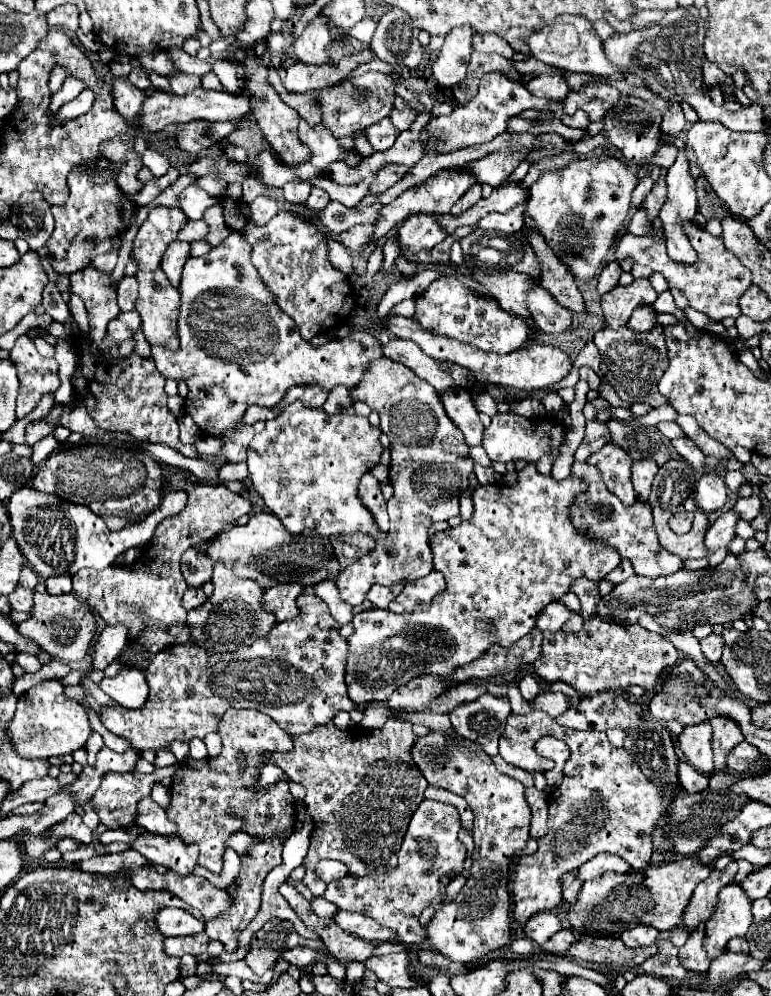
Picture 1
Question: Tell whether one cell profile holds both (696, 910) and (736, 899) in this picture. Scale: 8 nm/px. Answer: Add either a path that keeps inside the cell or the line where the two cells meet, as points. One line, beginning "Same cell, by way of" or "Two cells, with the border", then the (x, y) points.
Two cells, with the border (705, 925), (715, 910), (719, 891), (723, 888), (723, 885), (733, 882)

